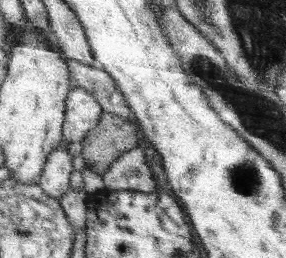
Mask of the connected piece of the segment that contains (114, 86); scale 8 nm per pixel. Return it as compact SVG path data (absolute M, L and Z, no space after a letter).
M68 59L76 87L87 89L96 95L106 113L127 117L137 121L137 116L129 106L128 99L119 88L118 82L102 66L91 66L80 60Z

